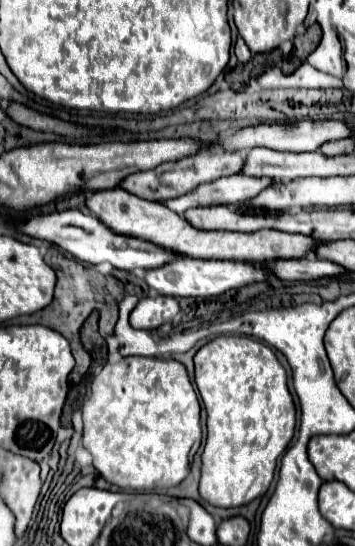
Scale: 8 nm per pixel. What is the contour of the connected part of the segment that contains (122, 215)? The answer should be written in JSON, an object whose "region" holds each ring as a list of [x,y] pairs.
{"region":[[[120,187],[106,191],[92,191],[84,201],[86,209],[100,219],[110,231],[126,237],[136,237],[148,243],[154,243],[166,251],[176,253],[178,257],[192,259],[232,259],[248,263],[268,263],[276,259],[306,259],[314,255],[316,247],[322,243],[314,237],[302,233],[284,233],[278,229],[260,229],[254,233],[236,233],[236,231],[200,231],[192,227],[184,217],[176,215],[162,203],[144,201]]]}

